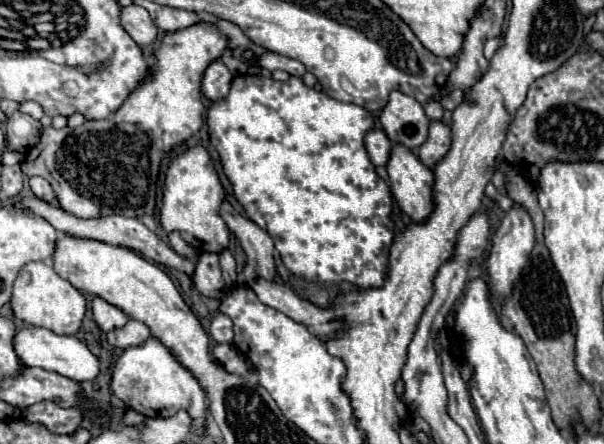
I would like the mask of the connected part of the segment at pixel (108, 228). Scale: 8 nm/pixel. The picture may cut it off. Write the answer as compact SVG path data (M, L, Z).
M20 199L16 203L16 207L22 207L22 209L30 209L38 215L42 215L44 219L48 219L48 223L54 225L54 229L62 231L62 233L68 233L68 235L74 235L74 237L82 237L82 239L96 239L96 241L102 241L102 243L110 243L110 245L120 245L120 247L128 247L140 255L144 255L146 259L152 259L154 263L160 263L160 265L166 265L166 267L174 267L186 275L192 275L194 269L196 269L196 259L188 259L188 257L182 257L178 255L168 243L164 243L156 233L152 233L140 219L130 219L130 217L122 217L122 215L112 215L112 217L100 217L100 219L78 219L70 213L66 213L64 209L56 209L52 205L48 205L46 201L40 201L40 199Z

